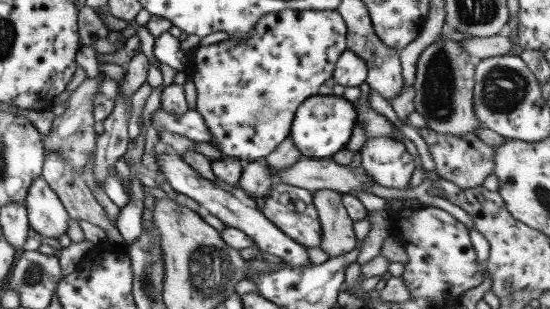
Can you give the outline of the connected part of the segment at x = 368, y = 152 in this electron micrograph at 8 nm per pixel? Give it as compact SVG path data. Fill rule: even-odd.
M370 137L360 150L362 167L373 182L386 188L409 190L408 182L414 173L414 156L394 137Z

